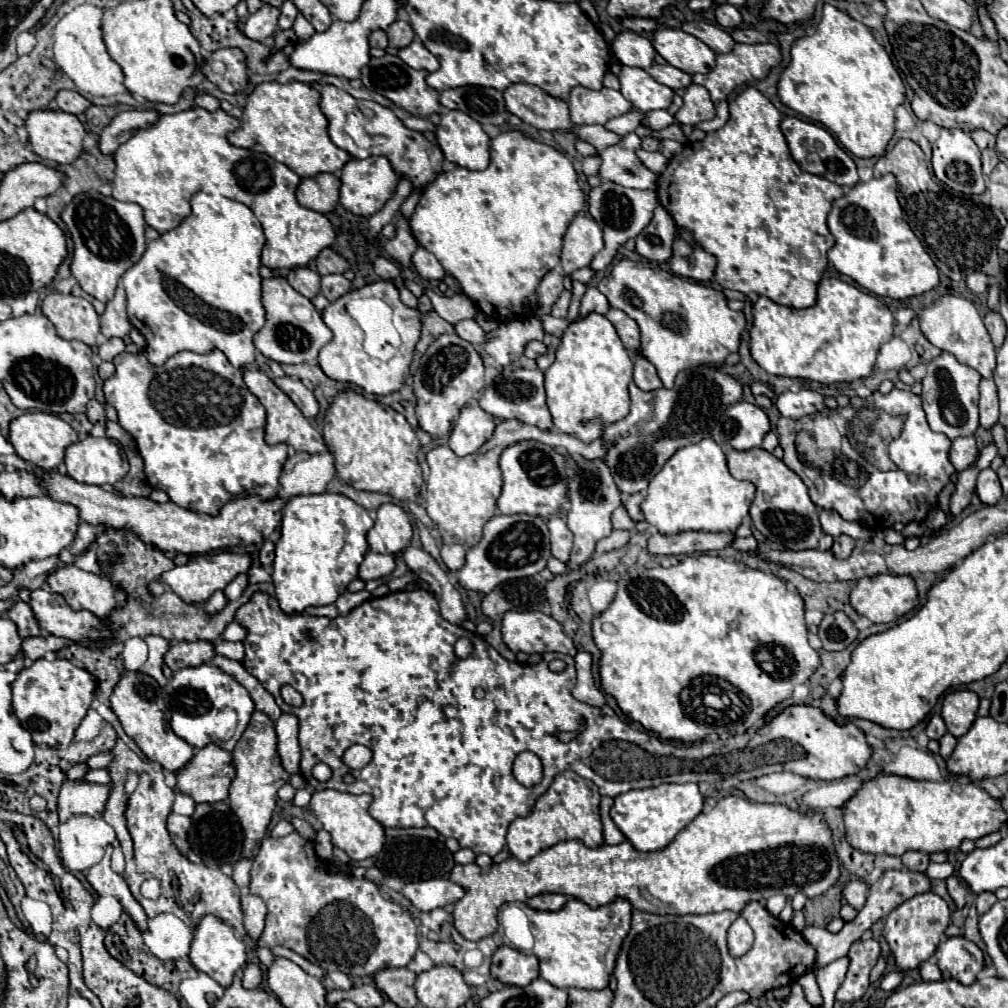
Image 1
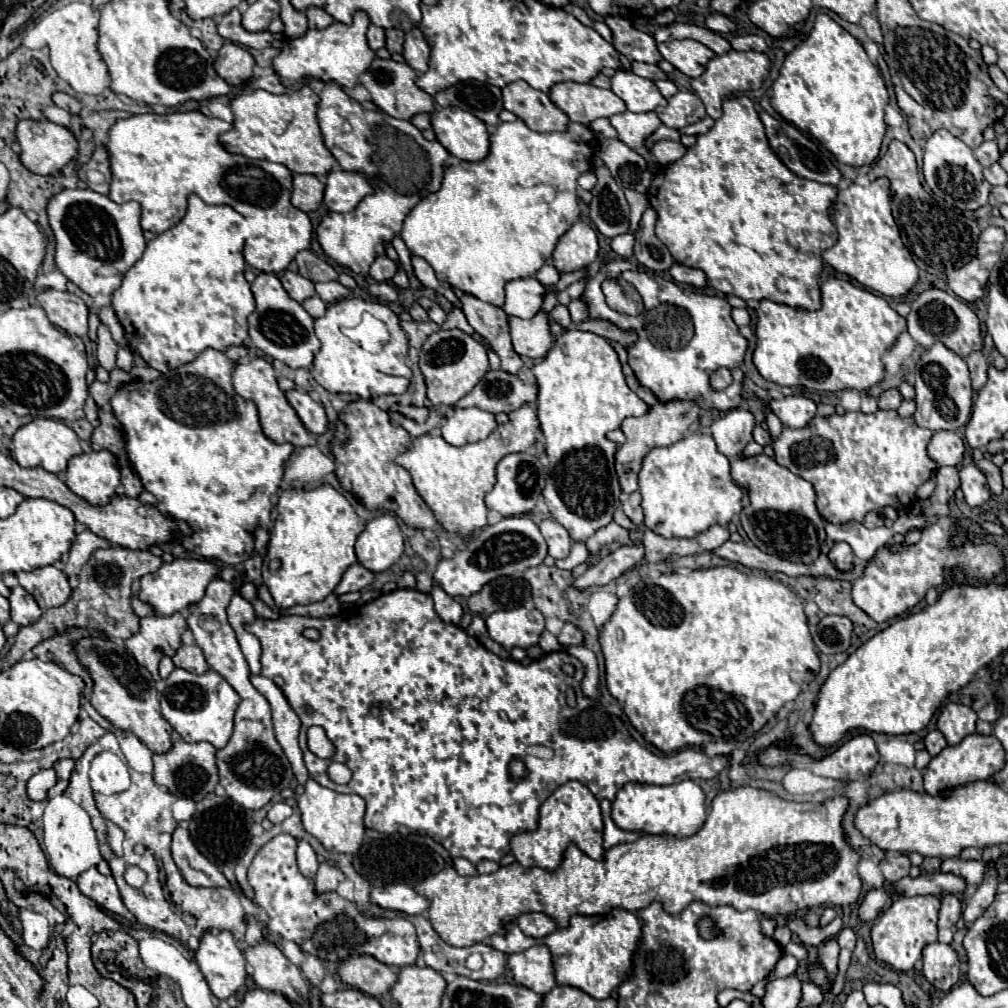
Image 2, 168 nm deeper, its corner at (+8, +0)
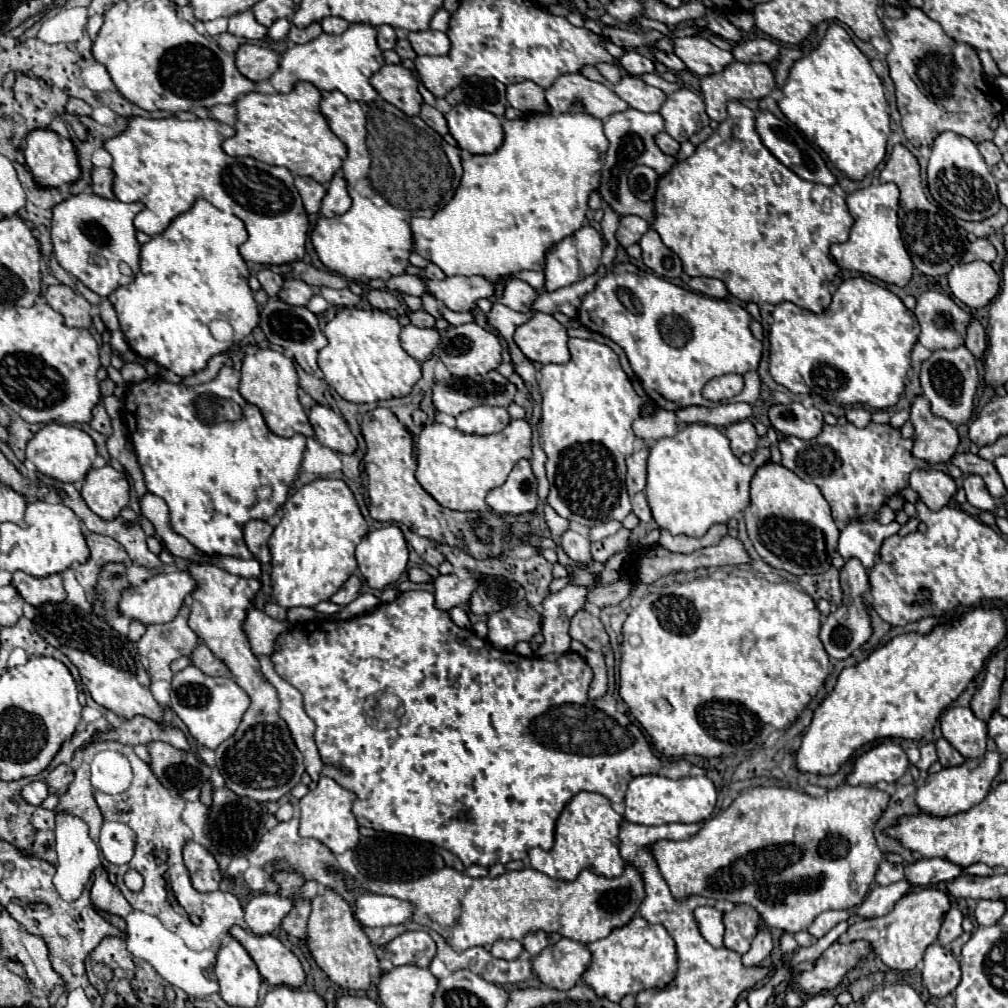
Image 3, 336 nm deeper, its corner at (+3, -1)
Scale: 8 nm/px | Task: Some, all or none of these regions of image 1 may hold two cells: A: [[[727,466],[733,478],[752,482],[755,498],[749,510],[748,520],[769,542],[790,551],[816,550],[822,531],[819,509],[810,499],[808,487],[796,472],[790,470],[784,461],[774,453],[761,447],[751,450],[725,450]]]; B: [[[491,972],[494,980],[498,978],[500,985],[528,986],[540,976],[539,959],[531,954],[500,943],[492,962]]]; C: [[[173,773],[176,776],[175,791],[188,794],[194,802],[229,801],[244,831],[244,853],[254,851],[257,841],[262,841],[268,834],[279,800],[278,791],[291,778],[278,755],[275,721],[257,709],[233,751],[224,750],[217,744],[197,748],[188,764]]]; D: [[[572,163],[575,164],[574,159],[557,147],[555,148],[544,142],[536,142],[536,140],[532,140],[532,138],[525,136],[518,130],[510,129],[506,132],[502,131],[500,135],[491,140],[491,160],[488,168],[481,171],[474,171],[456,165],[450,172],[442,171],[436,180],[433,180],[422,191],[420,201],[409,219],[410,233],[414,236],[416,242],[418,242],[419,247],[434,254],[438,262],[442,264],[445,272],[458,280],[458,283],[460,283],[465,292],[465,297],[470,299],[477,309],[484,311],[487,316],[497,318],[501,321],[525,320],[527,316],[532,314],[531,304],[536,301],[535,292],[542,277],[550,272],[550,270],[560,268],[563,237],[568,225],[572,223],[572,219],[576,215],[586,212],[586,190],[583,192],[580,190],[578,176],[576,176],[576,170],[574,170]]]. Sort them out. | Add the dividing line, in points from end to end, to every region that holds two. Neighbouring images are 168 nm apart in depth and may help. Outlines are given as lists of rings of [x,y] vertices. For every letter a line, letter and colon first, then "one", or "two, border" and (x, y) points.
A: one
B: one
C: two, border (232, 751), (231, 763), (234, 775), (229, 783), (228, 799)
D: one

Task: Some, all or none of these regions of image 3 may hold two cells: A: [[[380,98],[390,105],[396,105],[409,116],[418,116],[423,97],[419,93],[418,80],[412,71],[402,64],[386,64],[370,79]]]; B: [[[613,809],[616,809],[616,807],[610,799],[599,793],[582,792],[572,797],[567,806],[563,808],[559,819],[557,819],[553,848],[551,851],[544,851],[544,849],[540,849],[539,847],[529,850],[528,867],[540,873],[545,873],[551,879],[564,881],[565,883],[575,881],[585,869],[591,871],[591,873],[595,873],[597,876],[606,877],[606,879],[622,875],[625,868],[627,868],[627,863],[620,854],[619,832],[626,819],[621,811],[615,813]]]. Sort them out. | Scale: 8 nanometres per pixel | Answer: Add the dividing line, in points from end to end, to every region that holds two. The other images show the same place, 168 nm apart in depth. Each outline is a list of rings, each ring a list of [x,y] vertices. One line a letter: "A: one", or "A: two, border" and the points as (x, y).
A: one
B: one

